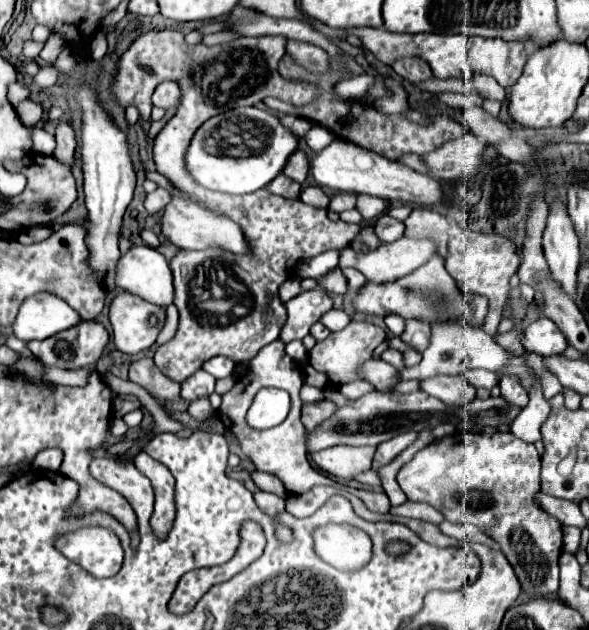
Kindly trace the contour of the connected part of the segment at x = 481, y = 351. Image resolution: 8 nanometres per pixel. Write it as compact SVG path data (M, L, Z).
M435 324L431 328L431 344L423 352L423 360L415 368L403 368L399 370L399 382L403 380L419 380L419 370L423 372L423 378L437 376L437 374L461 374L463 368L485 368L491 372L501 370L503 374L515 374L523 378L523 386L531 388L531 372L533 368L527 366L525 356L511 356L505 352L499 344L495 344L495 338L487 336L483 330L467 328L465 324Z

